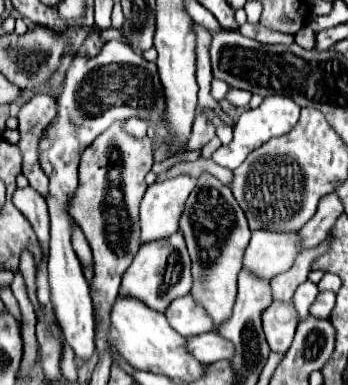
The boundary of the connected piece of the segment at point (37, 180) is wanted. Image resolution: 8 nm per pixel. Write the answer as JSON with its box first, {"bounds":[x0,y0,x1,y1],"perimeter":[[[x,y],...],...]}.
{"bounds":[18,94,56,198],"perimeter":[[[34,94],[28,102],[22,104],[18,120],[20,120],[20,152],[24,156],[22,174],[30,180],[30,186],[38,190],[44,198],[48,198],[49,179],[38,162],[38,144],[44,134],[44,126],[50,126],[56,118],[56,102],[48,94]]]}

